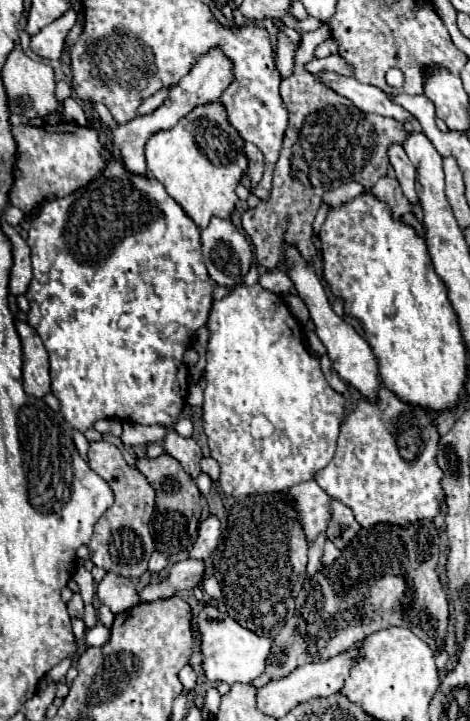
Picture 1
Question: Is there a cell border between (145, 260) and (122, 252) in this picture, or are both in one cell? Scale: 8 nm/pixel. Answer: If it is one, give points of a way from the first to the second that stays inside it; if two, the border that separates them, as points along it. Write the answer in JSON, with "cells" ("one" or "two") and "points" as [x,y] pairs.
{"cells":"one","points":[[134,254]]}

